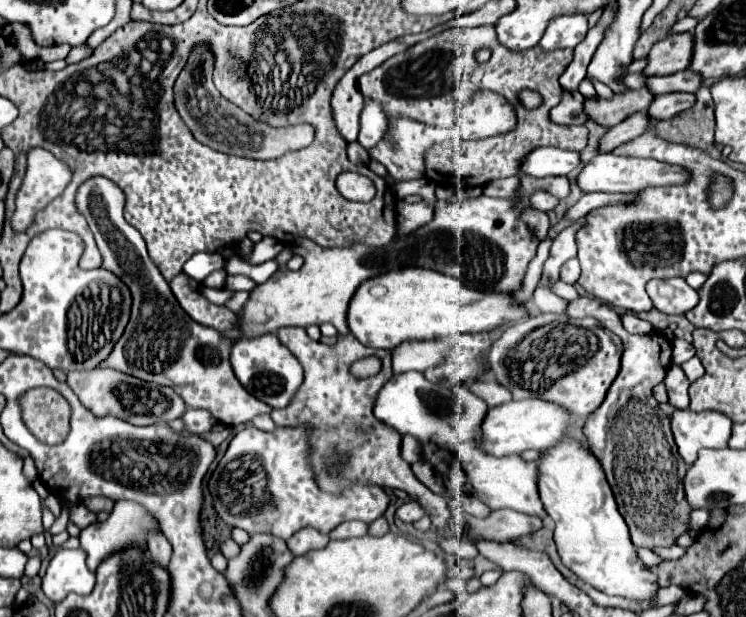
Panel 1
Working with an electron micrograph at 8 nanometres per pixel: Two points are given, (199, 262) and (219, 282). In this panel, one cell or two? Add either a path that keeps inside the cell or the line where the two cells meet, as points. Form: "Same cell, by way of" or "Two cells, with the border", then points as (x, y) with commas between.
Two cells, with the border (202, 284), (209, 274), (217, 272), (217, 270), (224, 270)

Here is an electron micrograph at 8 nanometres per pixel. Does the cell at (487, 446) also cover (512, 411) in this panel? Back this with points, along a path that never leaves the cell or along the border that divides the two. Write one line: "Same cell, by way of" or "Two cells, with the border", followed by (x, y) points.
Same cell, by way of (486, 443), (504, 433)

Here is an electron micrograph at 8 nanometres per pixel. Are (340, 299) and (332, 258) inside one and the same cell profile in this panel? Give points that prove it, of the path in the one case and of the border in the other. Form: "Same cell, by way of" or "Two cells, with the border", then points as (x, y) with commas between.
Same cell, by way of (335, 279)

